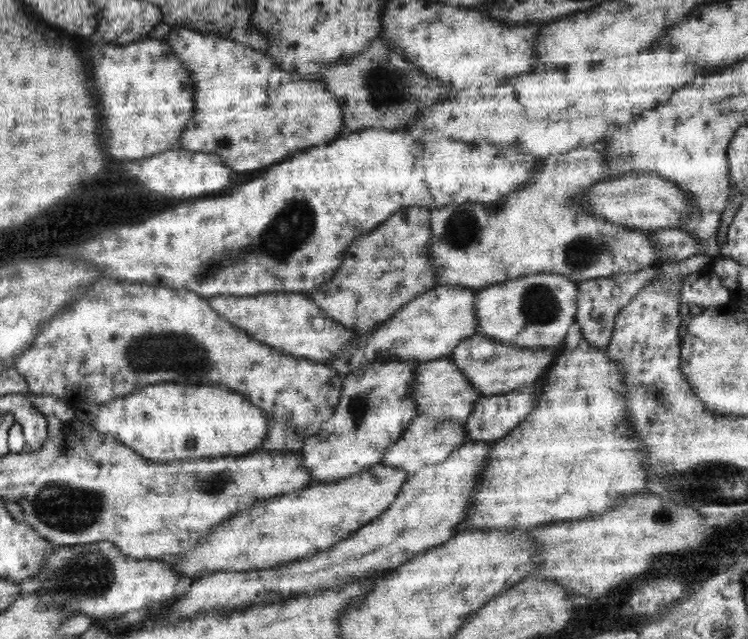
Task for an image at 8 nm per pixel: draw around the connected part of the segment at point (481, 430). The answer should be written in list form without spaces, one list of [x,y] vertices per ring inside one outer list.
[[[512,392],[480,397],[466,420],[466,442],[494,442],[510,434],[536,406],[539,394]]]

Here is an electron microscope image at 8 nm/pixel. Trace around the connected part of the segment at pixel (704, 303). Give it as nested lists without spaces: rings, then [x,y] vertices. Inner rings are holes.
[[[712,265],[702,266],[700,270],[687,274],[681,286],[679,303],[690,306],[694,311],[724,306],[732,301],[729,289],[722,284]]]

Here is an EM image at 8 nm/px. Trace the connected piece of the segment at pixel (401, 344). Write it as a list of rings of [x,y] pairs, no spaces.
[[[450,284],[437,285],[433,290],[418,295],[408,304],[404,304],[392,318],[382,322],[374,332],[357,334],[354,344],[339,354],[334,362],[327,362],[327,364],[338,371],[340,376],[344,376],[370,363],[410,360],[420,364],[443,357],[451,358],[454,348],[461,340],[477,333],[478,319],[476,319],[476,305],[474,305],[476,294],[478,291],[472,288]]]

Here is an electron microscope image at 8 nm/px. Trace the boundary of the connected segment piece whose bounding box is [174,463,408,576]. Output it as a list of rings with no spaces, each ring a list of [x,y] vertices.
[[[380,463],[330,484],[322,483],[288,496],[276,496],[214,528],[194,552],[178,558],[174,569],[182,576],[196,576],[204,570],[264,570],[330,550],[334,544],[350,538],[358,528],[370,524],[372,518],[378,518],[388,510],[406,482],[406,476],[406,471]]]

